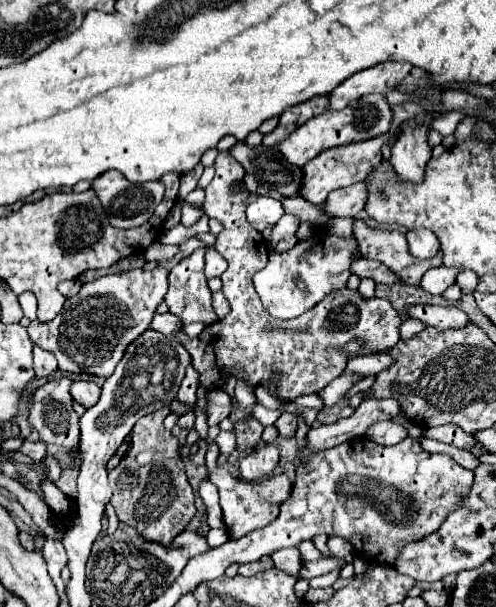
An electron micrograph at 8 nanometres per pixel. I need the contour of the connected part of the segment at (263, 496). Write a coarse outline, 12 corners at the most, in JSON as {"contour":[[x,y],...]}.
{"contour":[[205,455],[232,539],[266,527],[290,497],[286,475],[252,485]]}

